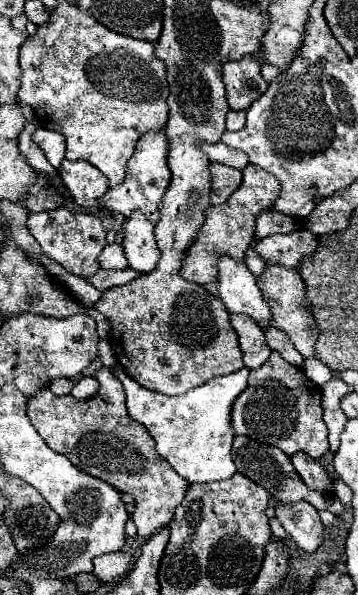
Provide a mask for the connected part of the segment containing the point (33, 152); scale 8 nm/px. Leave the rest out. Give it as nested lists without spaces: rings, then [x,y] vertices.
[[[39,123],[25,125],[25,129],[23,129],[21,135],[17,137],[17,141],[19,141],[19,151],[21,151],[21,155],[27,159],[27,163],[29,163],[37,173],[47,173],[47,175],[55,177],[55,175],[57,175],[57,169],[47,163],[43,151],[31,141],[31,135],[33,135],[33,131],[35,131],[37,127],[39,127]]]

